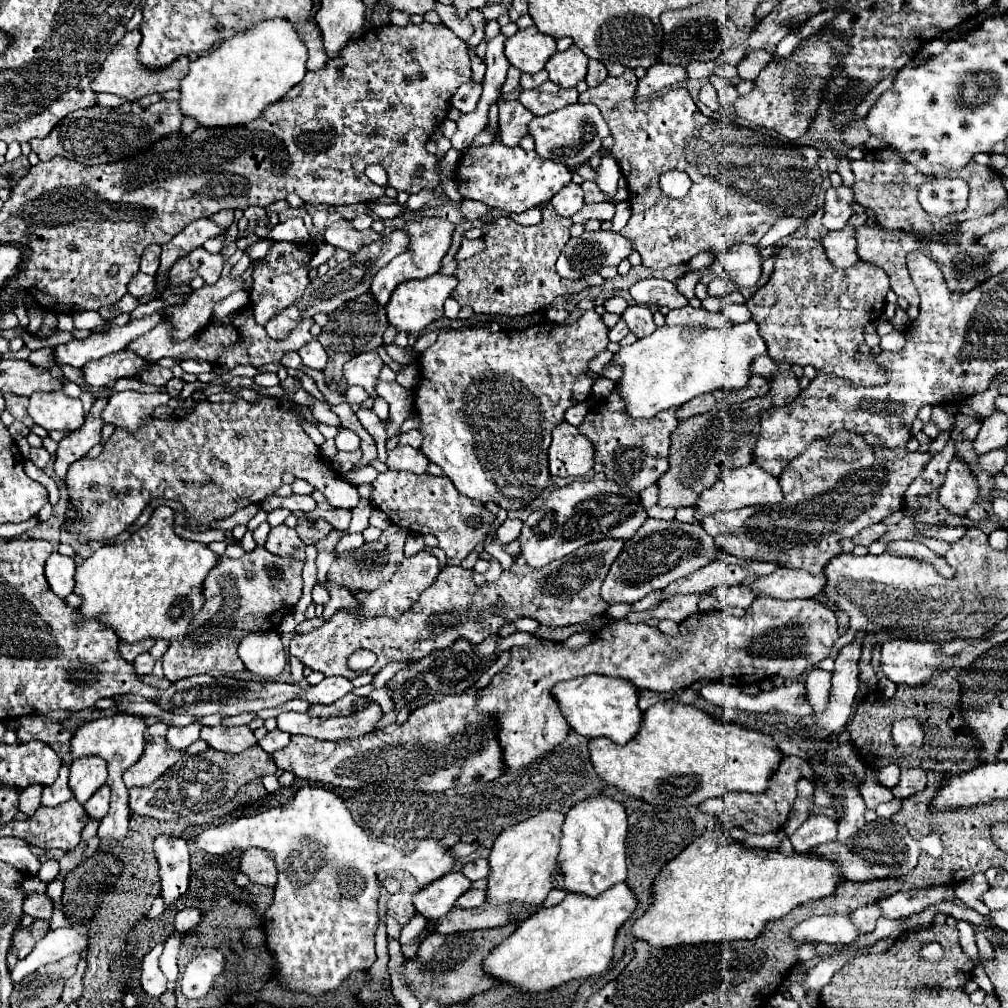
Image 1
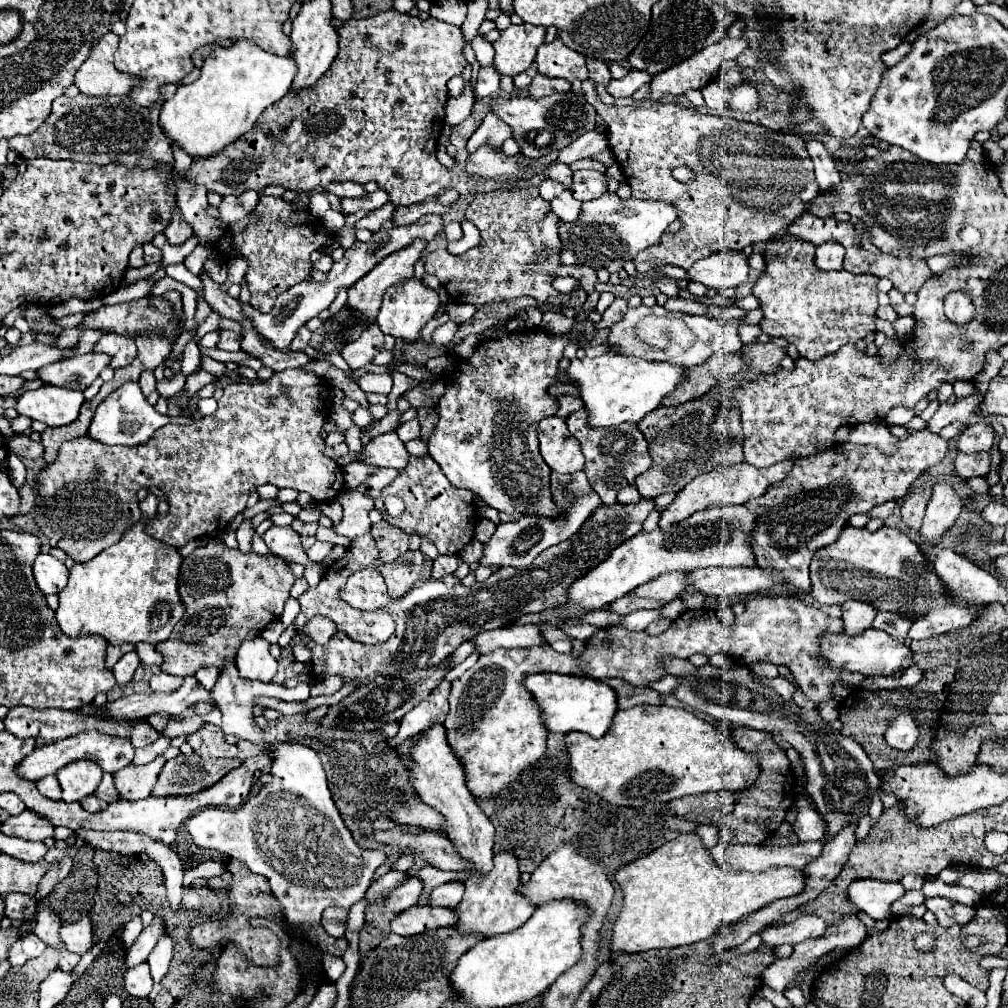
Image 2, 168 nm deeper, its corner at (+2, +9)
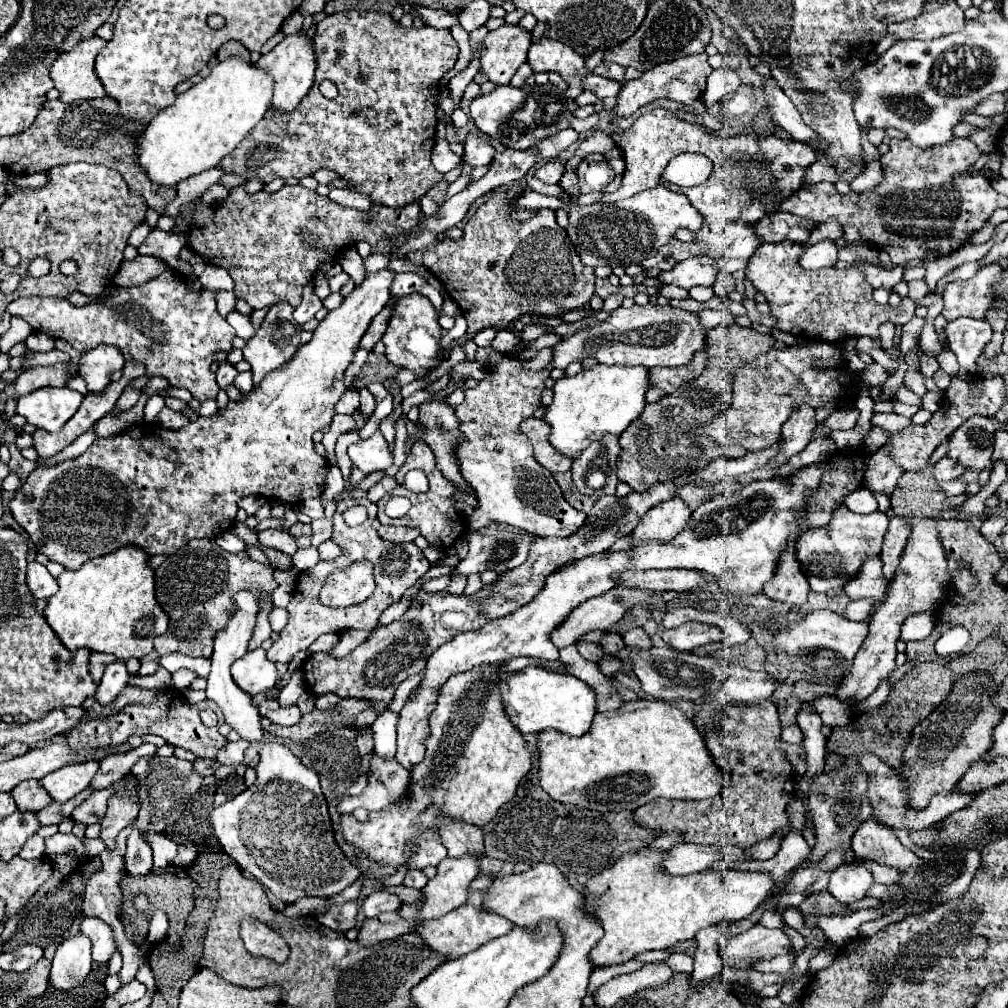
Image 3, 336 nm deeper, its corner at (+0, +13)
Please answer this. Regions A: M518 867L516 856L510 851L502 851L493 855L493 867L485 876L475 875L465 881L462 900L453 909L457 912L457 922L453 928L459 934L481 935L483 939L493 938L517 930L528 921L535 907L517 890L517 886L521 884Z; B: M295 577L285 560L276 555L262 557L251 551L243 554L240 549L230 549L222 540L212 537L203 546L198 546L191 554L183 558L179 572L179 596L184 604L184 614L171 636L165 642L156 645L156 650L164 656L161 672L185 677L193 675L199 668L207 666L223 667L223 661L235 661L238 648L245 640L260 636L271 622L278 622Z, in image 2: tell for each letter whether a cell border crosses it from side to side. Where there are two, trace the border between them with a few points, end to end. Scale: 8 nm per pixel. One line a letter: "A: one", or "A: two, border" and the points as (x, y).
A: one
B: one

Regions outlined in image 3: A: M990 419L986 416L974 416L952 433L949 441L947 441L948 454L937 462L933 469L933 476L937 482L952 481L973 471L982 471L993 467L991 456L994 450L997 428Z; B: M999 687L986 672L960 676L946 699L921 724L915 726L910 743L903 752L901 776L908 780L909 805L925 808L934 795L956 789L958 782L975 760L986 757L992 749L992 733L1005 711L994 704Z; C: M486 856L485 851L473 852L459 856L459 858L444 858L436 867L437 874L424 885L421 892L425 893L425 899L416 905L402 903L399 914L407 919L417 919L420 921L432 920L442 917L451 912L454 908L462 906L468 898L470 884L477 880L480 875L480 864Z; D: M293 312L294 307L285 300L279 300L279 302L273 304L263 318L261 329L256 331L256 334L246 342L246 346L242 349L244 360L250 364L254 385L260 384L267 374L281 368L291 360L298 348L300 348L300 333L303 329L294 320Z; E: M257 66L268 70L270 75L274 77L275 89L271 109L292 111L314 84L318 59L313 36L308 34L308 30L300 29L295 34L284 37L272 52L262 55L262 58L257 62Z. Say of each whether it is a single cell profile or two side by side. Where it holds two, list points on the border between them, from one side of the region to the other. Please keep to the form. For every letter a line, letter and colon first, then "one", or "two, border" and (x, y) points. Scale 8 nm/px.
A: two, border (946, 455), (955, 459), (968, 472)
B: one
C: one
D: one
E: one

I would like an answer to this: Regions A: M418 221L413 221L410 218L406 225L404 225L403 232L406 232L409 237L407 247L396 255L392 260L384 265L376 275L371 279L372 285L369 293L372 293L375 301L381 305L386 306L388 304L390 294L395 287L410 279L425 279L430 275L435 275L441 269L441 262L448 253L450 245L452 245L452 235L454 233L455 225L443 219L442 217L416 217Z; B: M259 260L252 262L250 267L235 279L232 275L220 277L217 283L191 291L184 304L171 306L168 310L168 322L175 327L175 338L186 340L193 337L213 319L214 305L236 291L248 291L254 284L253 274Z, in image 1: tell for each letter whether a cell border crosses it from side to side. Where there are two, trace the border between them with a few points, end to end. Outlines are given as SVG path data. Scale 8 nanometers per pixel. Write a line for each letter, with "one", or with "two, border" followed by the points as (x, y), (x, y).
A: one
B: one

